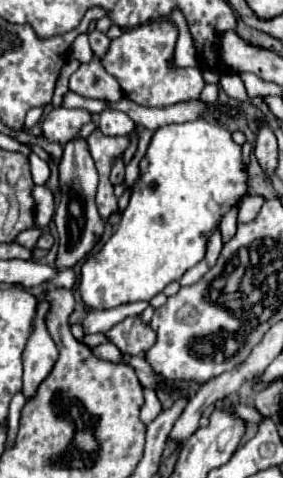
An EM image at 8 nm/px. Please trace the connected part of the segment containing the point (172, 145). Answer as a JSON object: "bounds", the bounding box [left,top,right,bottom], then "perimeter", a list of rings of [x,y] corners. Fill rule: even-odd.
{"bounds":[78,119,248,309],"perimeter":[[[204,119],[180,125],[164,125],[154,131],[150,145],[140,159],[138,187],[132,191],[130,205],[122,213],[118,229],[102,245],[98,253],[88,257],[80,269],[78,289],[88,309],[112,309],[124,303],[150,301],[162,289],[178,281],[190,267],[200,263],[206,253],[206,241],[220,225],[222,215],[248,191],[248,175],[242,171],[240,147],[232,141],[232,133]]]}

